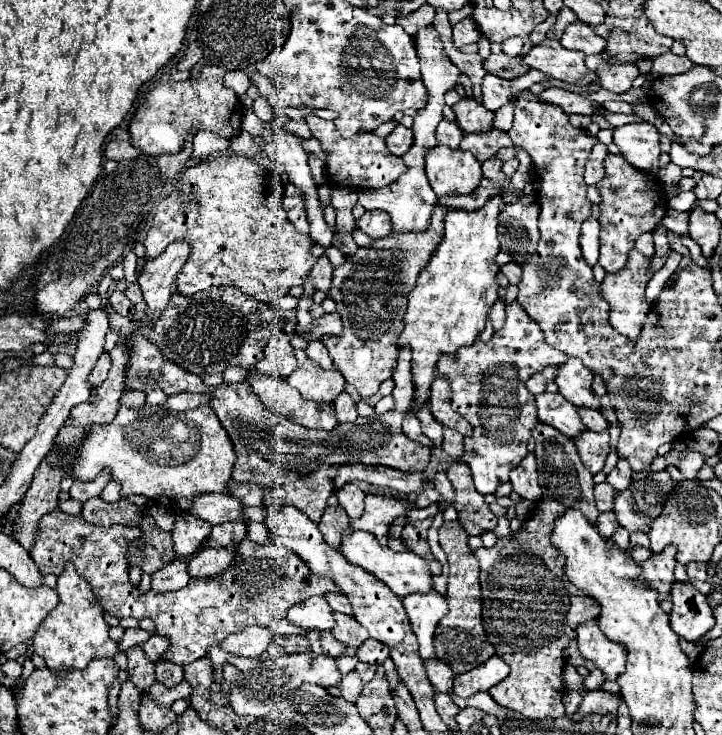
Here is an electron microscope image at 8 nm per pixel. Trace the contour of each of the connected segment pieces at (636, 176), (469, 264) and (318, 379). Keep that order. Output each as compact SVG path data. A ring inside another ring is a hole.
M606 155L604 159L606 175L596 185L602 203L600 203L600 259L598 263L604 267L606 273L616 273L624 267L628 251L634 249L634 241L646 233L654 231L654 227L662 221L666 211L666 195L660 183L652 175L640 175L622 155Z
M492 197L478 211L448 211L444 225L446 233L428 267L420 273L418 285L408 295L408 311L404 317L404 331L396 339L396 347L410 347L412 351L412 379L420 403L428 403L430 385L440 377L436 365L442 355L454 357L460 347L470 347L484 331L490 305L498 299L494 257L500 251L498 243L498 213L504 201Z
M296 351L298 367L288 377L288 385L294 387L304 399L334 401L344 389L344 375L338 369L322 369L318 363L312 363L304 351Z

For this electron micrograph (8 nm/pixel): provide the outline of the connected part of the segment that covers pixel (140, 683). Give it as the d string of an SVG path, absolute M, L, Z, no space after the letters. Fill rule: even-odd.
M132 647L128 653L128 681L132 681L136 685L136 689L140 693L148 691L148 687L154 683L154 669L156 663L148 663L148 657L144 655L142 647Z

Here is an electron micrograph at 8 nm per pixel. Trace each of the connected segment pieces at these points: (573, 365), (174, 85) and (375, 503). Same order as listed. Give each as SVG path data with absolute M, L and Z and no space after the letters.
M568 357L562 365L558 365L558 373L554 383L558 385L558 391L574 405L578 407L590 407L590 409L598 409L600 401L594 397L594 393L590 391L590 383L592 383L592 371L588 371L580 359Z
M206 65L200 71L200 77L186 81L164 81L146 93L144 103L136 109L130 121L130 139L142 149L146 155L162 155L176 153L184 147L184 139L190 129L208 129L216 131L216 135L224 135L232 139L240 133L242 121L242 105L238 95L224 85L224 67Z
M366 495L364 499L364 513L358 519L352 519L350 527L354 531L368 531L374 537L378 537L382 543L386 543L388 527L390 523L406 515L410 511L410 505L406 501L382 497L382 495Z

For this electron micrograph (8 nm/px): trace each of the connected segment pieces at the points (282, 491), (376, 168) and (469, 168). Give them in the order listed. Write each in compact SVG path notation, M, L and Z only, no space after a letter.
M318 467L312 473L304 475L300 481L286 483L274 489L274 499L280 503L290 503L304 511L312 521L320 521L320 515L326 509L326 501L334 491L334 477L338 475L336 467Z
M308 115L306 123L312 131L312 137L316 137L320 141L322 151L328 155L326 169L328 169L328 181L332 185L350 187L354 191L362 191L368 187L386 187L386 185L394 183L406 171L404 161L400 157L392 155L386 149L384 139L376 137L374 133L360 133L360 135L346 139L336 131L334 121L320 119L318 115Z
M436 145L426 155L426 175L438 197L464 195L480 185L482 169L472 153Z

